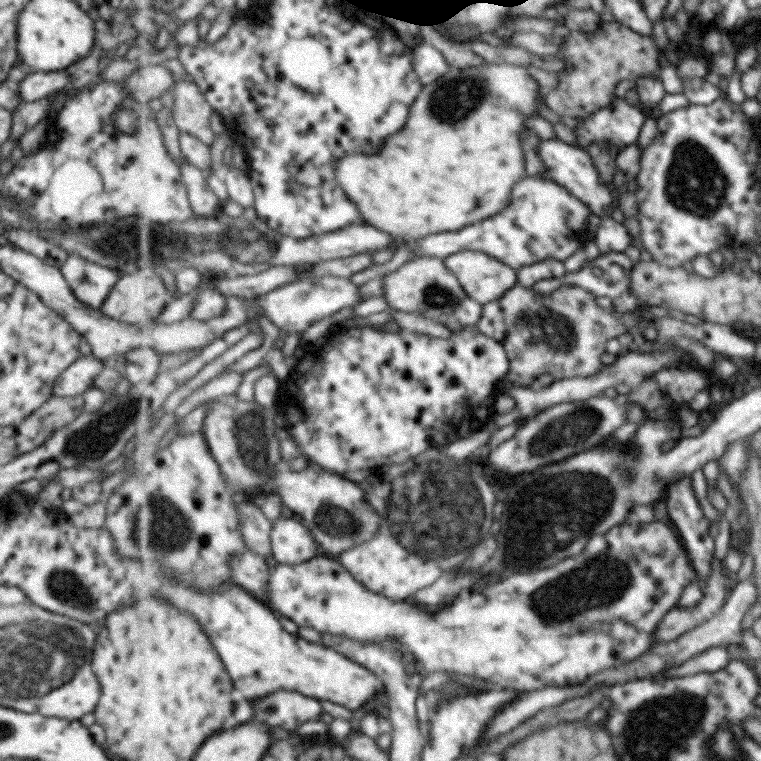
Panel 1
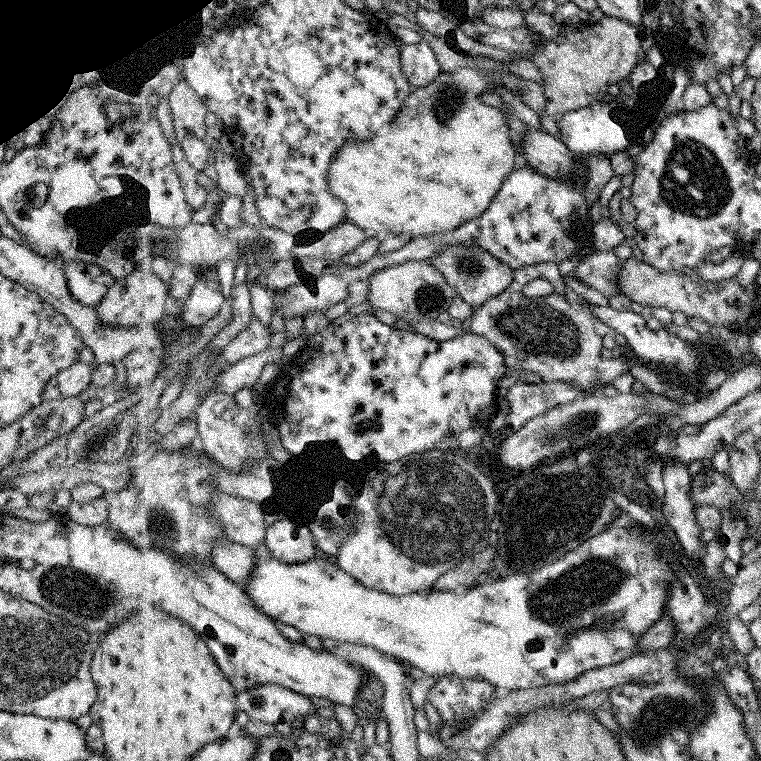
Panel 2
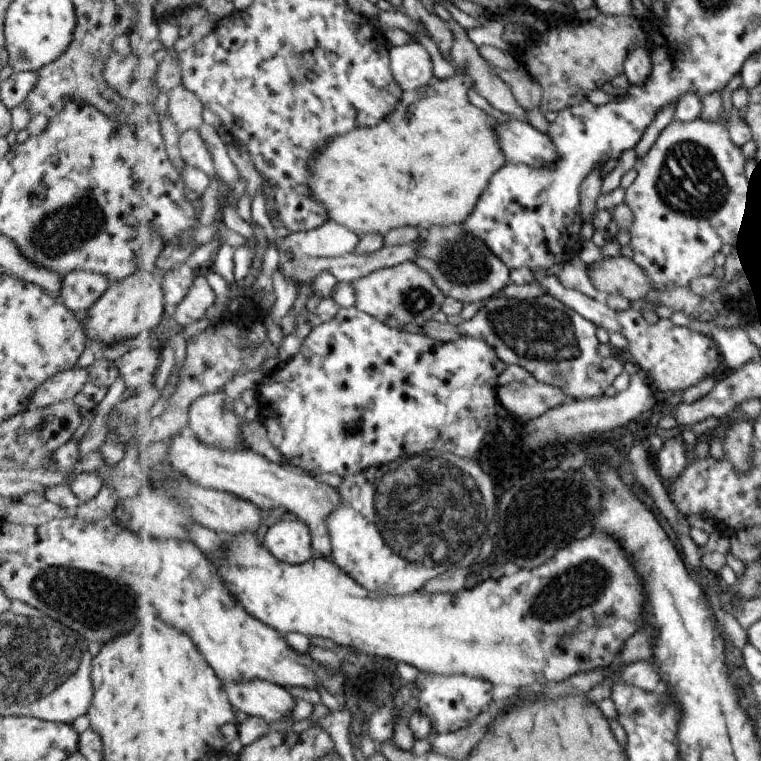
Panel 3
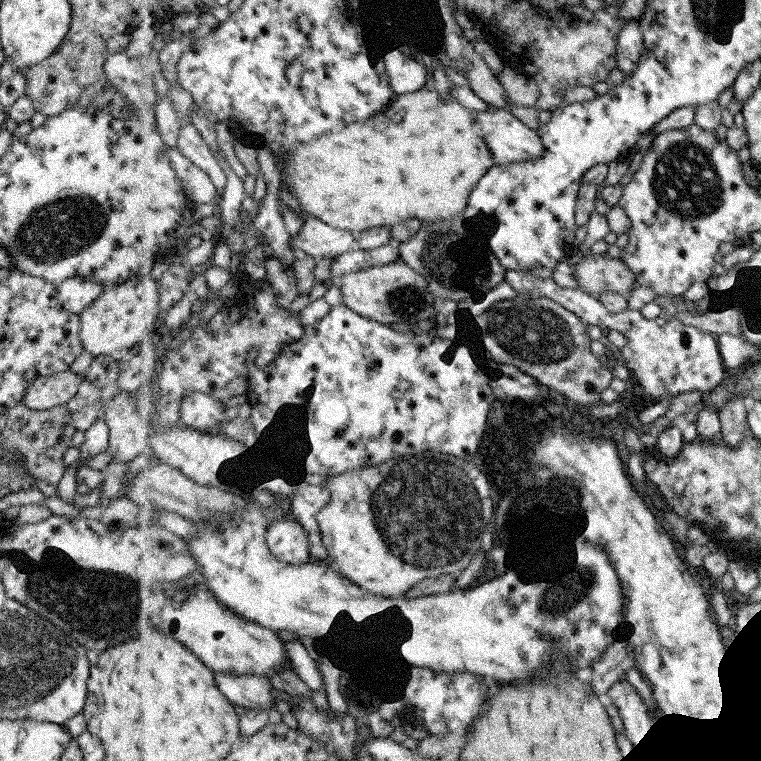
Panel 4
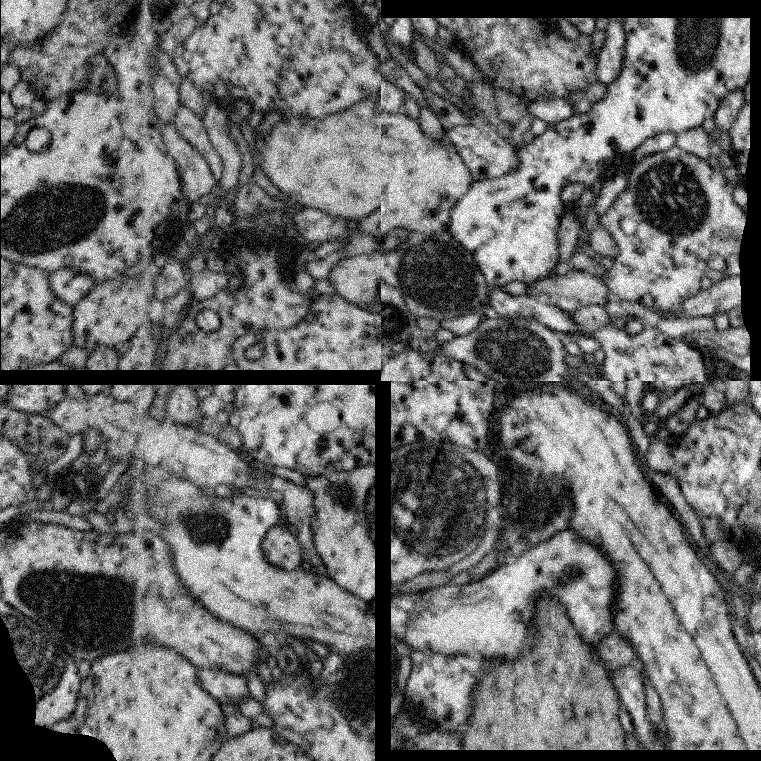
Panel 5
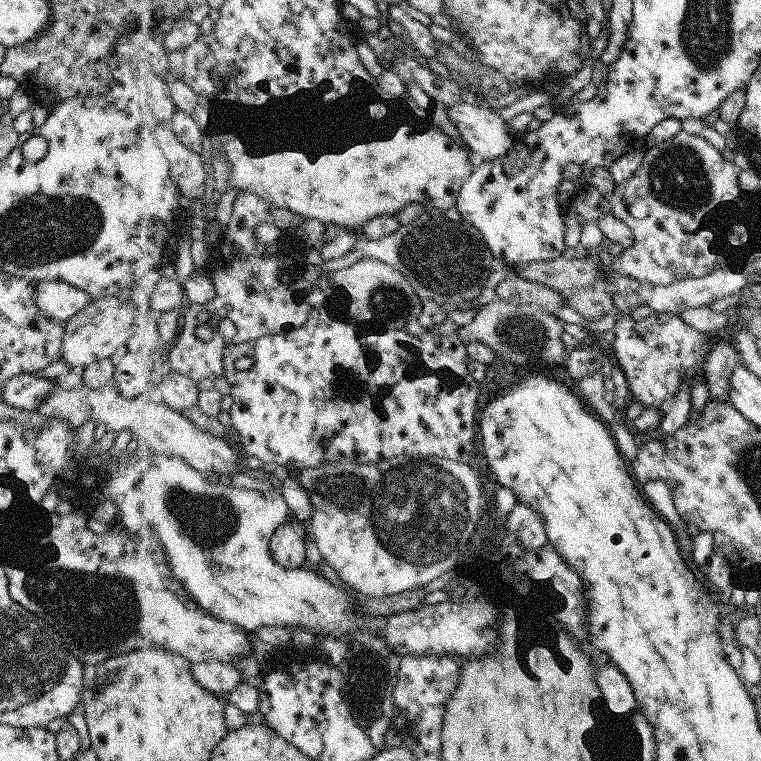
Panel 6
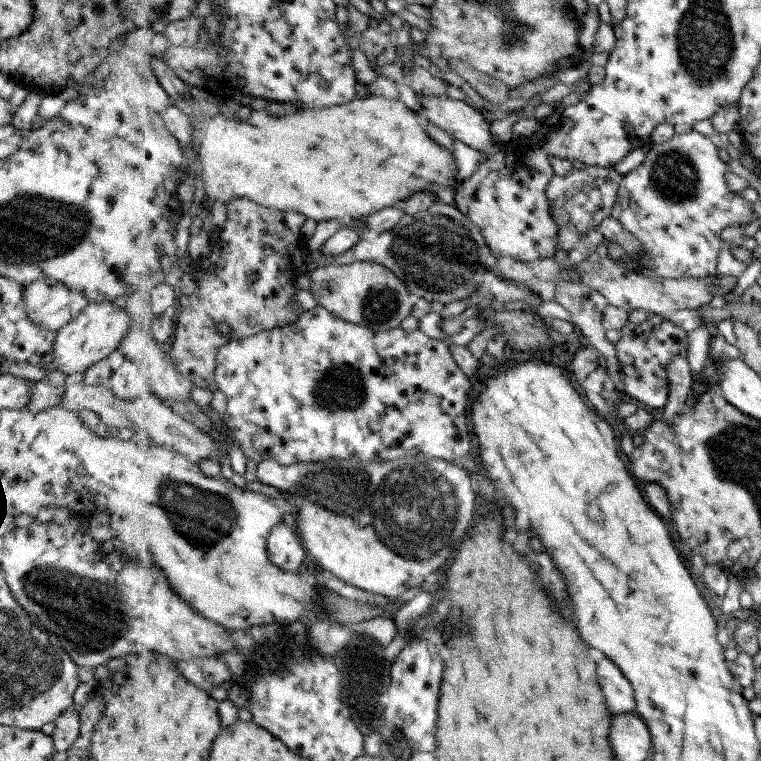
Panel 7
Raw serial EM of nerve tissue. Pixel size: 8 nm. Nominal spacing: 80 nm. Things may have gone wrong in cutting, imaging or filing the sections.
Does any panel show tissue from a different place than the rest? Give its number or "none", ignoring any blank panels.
none

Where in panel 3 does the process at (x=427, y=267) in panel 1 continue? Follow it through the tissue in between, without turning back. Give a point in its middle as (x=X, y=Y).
(x=407, y=292)

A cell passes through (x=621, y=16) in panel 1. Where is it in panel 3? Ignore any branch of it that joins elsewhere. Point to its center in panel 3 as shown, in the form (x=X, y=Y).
(x=613, y=0)

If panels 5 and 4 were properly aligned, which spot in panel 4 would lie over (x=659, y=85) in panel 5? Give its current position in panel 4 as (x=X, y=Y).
(x=671, y=68)

